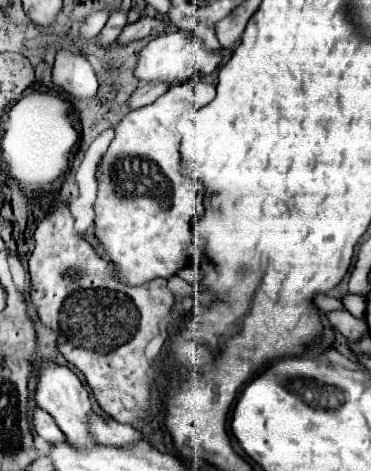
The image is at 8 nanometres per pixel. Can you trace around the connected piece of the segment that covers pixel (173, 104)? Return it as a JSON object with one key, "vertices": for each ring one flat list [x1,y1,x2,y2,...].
{"vertices":[[188,80,172,86,154,104,132,110,120,124,114,126,114,138,98,164,98,196,94,202,94,234,104,246,110,264,116,270,116,278,128,286,138,286,154,278,170,278,186,266,186,246,190,246,194,234,190,232,190,220,204,212,202,184,180,174,180,134,176,120,186,106,206,106,216,94,214,84,202,80]]}

